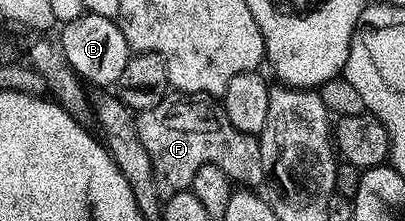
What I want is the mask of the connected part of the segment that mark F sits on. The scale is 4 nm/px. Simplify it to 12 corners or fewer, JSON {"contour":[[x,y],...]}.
{"contour":[[169,96],[136,114],[160,195],[222,168],[263,187],[259,137],[219,105]]}

